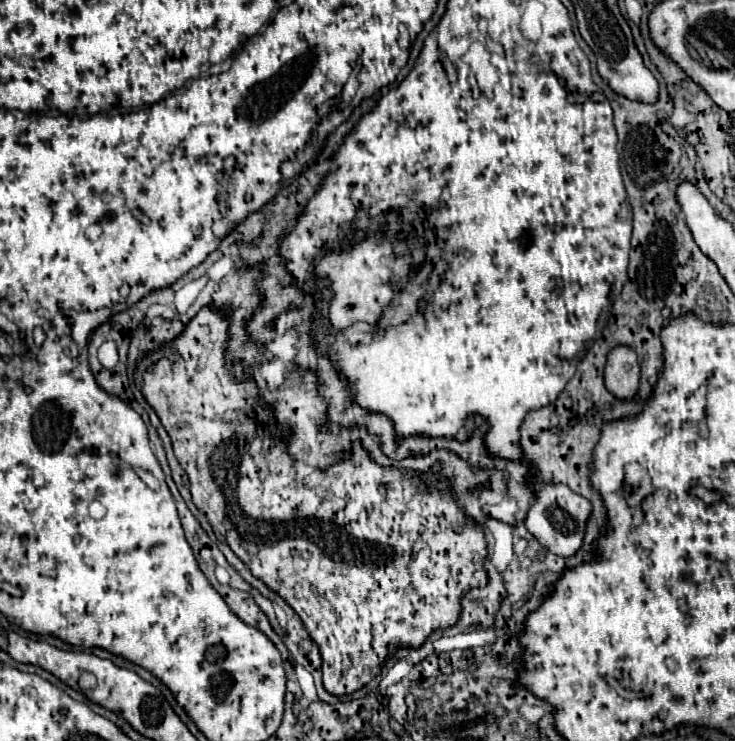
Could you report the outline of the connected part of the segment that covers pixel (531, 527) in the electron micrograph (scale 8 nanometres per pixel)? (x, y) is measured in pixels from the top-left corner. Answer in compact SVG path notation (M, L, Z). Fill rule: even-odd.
M534 480L534 486L538 490L538 496L528 510L528 518L526 518L528 532L534 534L536 540L550 552L564 558L574 556L582 548L586 522L592 516L592 502L562 484L544 484L544 482Z

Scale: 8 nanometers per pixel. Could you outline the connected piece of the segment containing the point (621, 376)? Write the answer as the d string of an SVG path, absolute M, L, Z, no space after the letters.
M616 346L608 354L604 382L606 382L606 388L618 400L630 400L630 398L634 398L634 394L638 394L640 362L632 348Z

